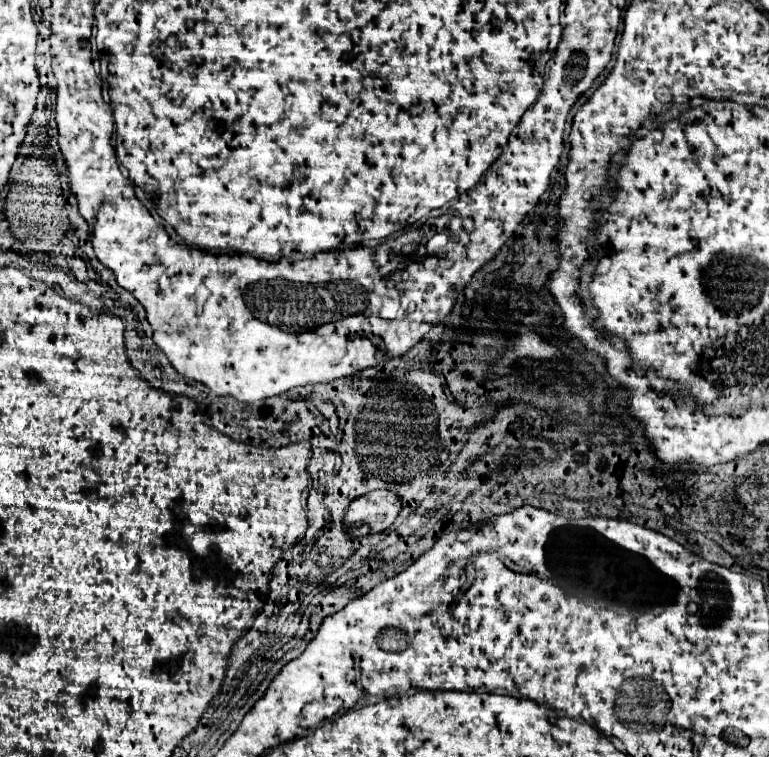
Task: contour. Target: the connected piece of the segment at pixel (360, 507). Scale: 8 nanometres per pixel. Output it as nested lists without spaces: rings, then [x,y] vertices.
[[[374,490],[356,498],[342,522],[352,536],[378,534],[392,526],[400,508],[400,498],[396,498],[396,494],[390,490]]]

